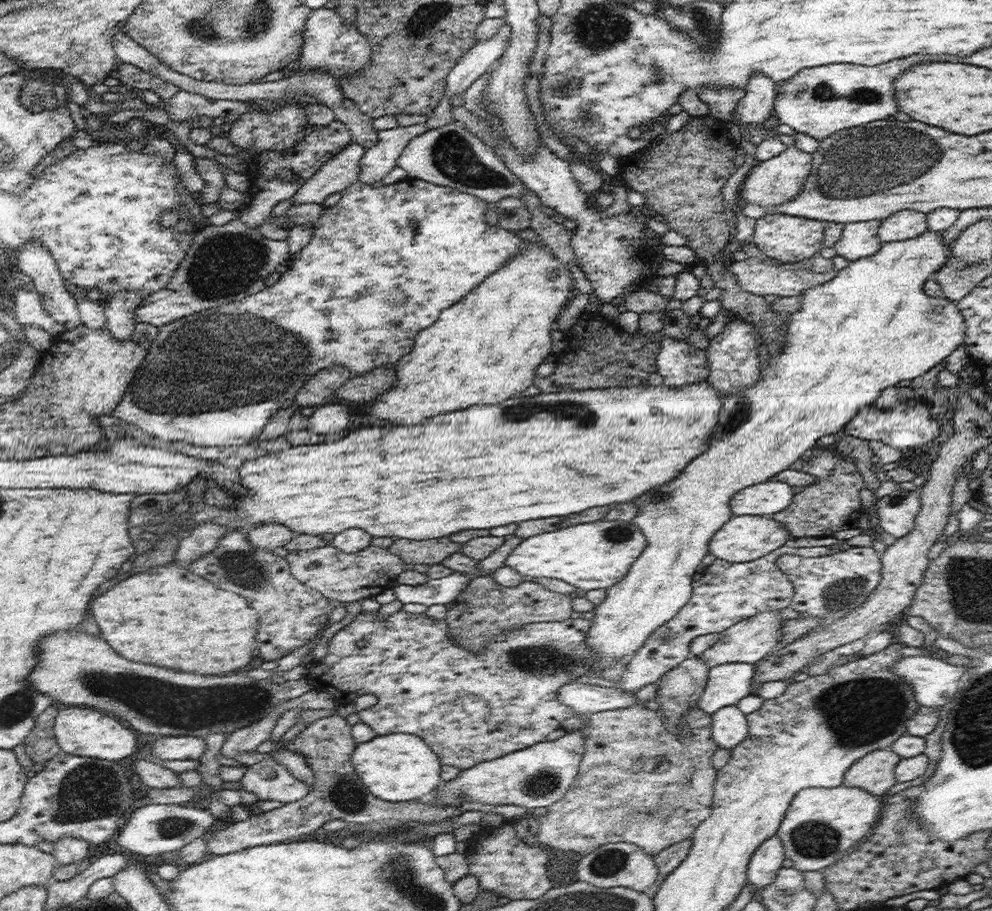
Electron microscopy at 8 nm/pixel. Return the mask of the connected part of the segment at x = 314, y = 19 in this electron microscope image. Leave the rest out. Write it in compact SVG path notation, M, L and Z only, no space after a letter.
M326 6L312 9L305 24L303 34L304 45L301 57L297 60L300 69L296 71L318 70L329 72L340 82L346 75L361 73L361 70L370 62L372 45L368 43L355 24L348 24L333 7Z

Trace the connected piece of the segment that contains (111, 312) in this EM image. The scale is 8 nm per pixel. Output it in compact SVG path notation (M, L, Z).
M136 291L114 293L108 297L105 306L105 317L107 318L105 327L118 340L130 339L137 324L135 310L137 306L141 306L145 297Z

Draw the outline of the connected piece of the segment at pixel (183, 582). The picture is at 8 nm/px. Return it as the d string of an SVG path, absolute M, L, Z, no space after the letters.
M173 563L136 573L136 576L122 580L112 590L92 600L90 612L102 630L102 638L128 660L154 666L160 664L172 670L226 674L248 666L257 645L256 635L261 625L259 615L243 596L220 590L216 584L210 584L205 578L188 572L188 568L182 566Z

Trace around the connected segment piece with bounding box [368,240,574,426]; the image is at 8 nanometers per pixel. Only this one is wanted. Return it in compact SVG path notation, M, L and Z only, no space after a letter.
M523 240L523 252L512 258L504 268L488 276L476 290L444 310L436 324L416 336L416 348L406 354L396 366L396 384L386 394L378 396L368 408L368 414L392 424L416 426L436 414L466 410L476 404L496 404L512 398L533 386L536 369L551 352L550 328L556 328L556 318L572 302L572 275L564 262L550 251Z

